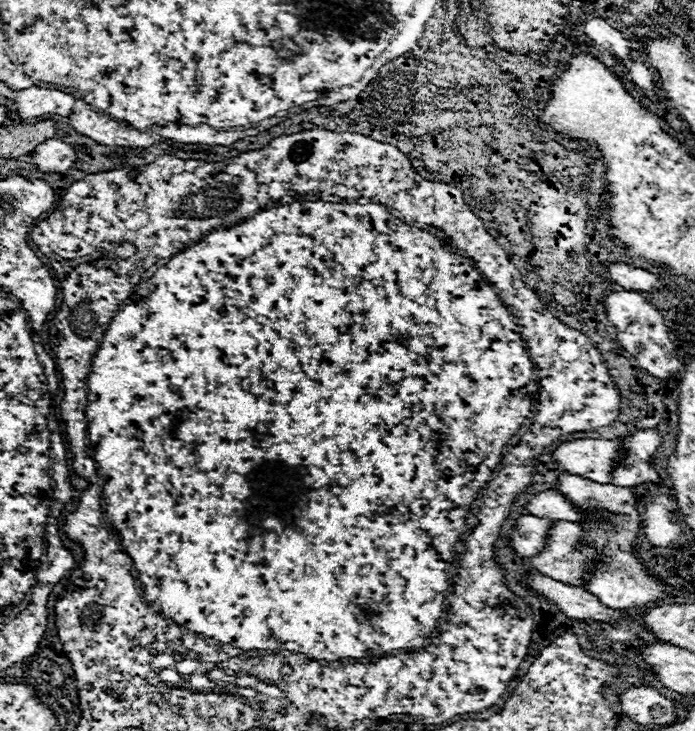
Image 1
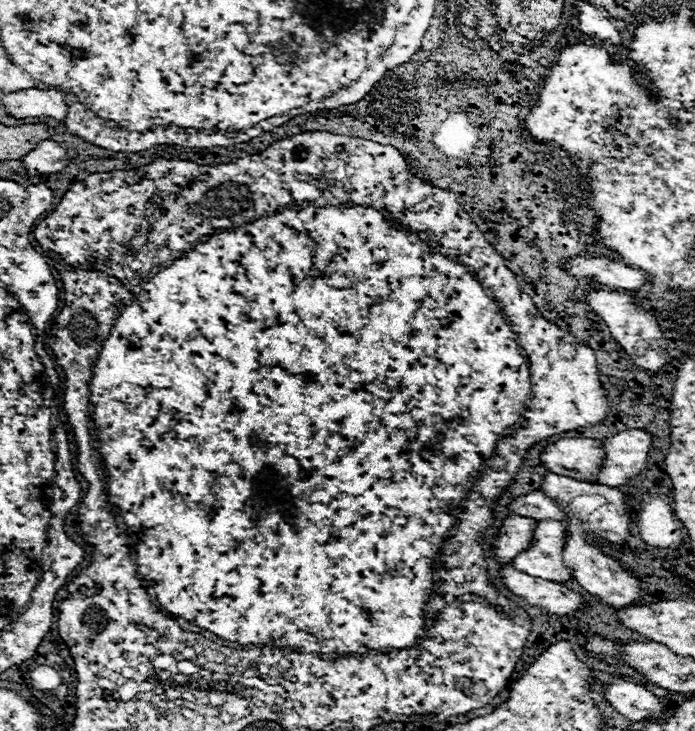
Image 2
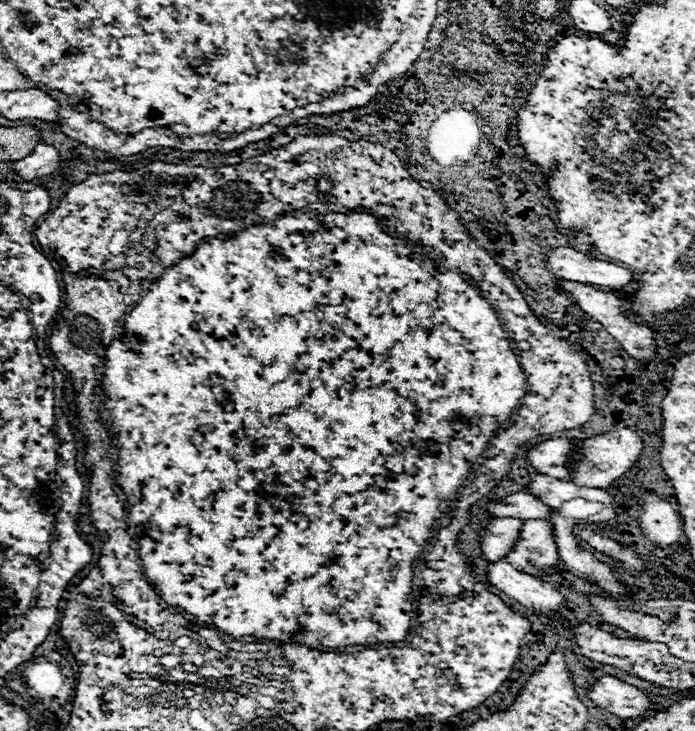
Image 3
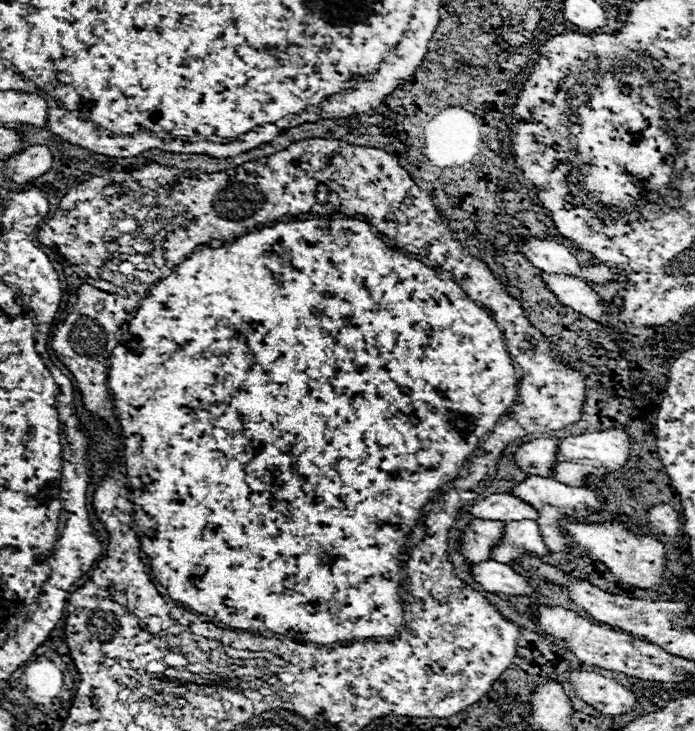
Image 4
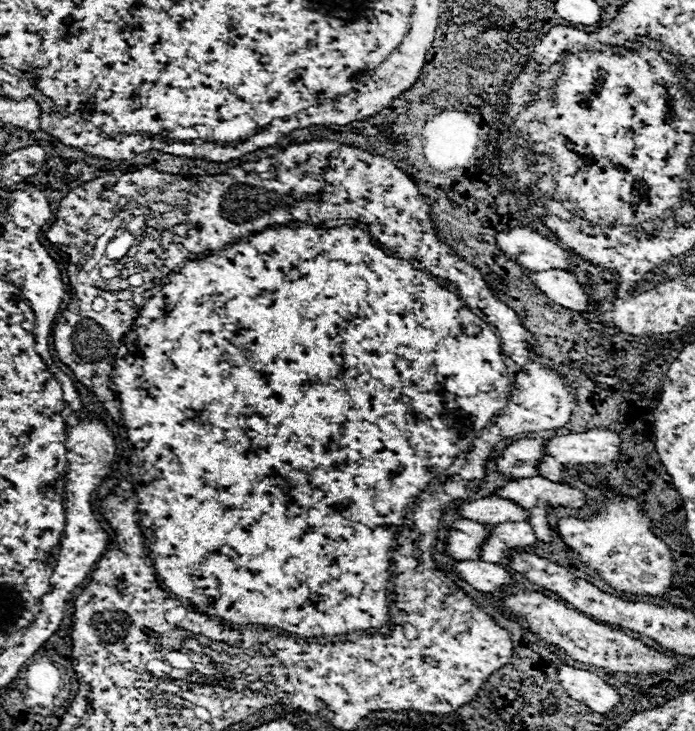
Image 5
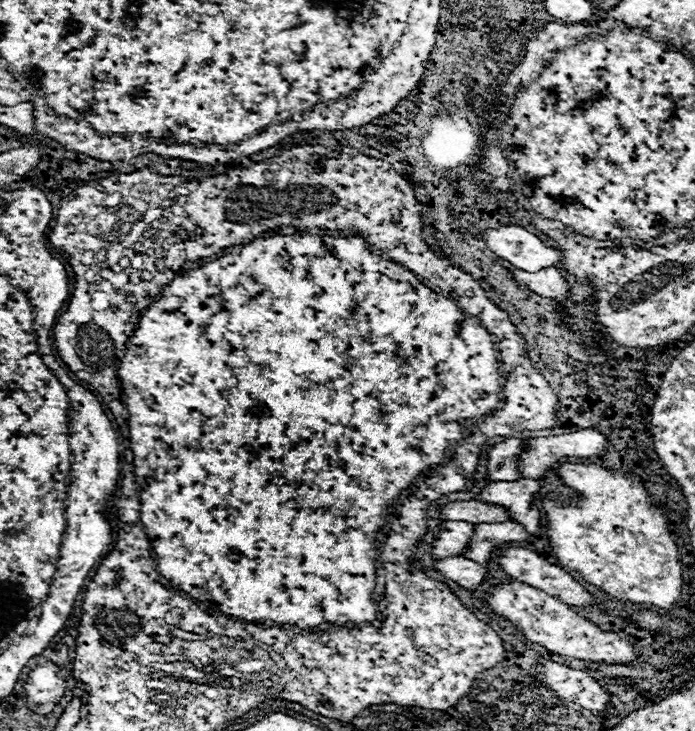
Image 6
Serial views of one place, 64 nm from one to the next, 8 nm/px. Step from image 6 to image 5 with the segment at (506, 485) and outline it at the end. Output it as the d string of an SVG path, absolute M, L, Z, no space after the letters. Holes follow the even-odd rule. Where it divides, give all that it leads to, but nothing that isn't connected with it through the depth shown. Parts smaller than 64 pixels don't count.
M532 476L532 478L520 478L520 480L512 480L508 482L506 486L494 490L494 496L500 496L504 500L510 500L514 504L518 504L520 508L524 508L530 516L528 516L528 522L532 524L534 528L534 534L538 540L542 542L552 542L556 538L554 530L550 528L550 524L546 522L546 506L586 506L588 503L588 497L584 492L580 490L574 490L570 486L564 486L564 484L556 484L556 482L550 482L546 478L540 478L540 476Z

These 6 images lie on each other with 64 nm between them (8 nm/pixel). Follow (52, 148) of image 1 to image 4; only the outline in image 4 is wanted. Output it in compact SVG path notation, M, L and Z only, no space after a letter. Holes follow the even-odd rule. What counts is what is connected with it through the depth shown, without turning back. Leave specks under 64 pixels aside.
M28 146L18 152L18 156L10 156L4 162L4 176L12 184L26 184L32 178L48 172L52 166L52 154L46 146Z

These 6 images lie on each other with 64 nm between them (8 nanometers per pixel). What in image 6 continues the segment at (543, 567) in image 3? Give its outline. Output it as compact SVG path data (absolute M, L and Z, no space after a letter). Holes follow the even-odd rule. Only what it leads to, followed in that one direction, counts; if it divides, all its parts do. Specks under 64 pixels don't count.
M480 522L480 524L474 524L474 534L470 538L470 546L462 556L468 560L486 564L498 546L502 546L506 542L522 542L522 540L530 540L530 534L526 530L522 530L520 524Z

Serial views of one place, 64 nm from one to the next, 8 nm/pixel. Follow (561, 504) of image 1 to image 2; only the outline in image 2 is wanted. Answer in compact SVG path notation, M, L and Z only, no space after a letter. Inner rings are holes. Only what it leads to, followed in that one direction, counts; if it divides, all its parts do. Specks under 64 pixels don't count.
M530 492L526 496L518 496L510 502L510 512L524 516L524 518L534 518L534 520L564 520L566 514L564 510L550 500L548 496L544 496L542 492Z

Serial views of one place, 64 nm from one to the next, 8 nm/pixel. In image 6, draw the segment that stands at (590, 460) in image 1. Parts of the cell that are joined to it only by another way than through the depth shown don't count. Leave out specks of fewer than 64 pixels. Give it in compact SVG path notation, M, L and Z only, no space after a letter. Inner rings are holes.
M508 438L488 446L486 478L492 482L504 482L504 480L512 482L520 478L516 472L516 458L520 454L520 448L522 448L520 438Z

